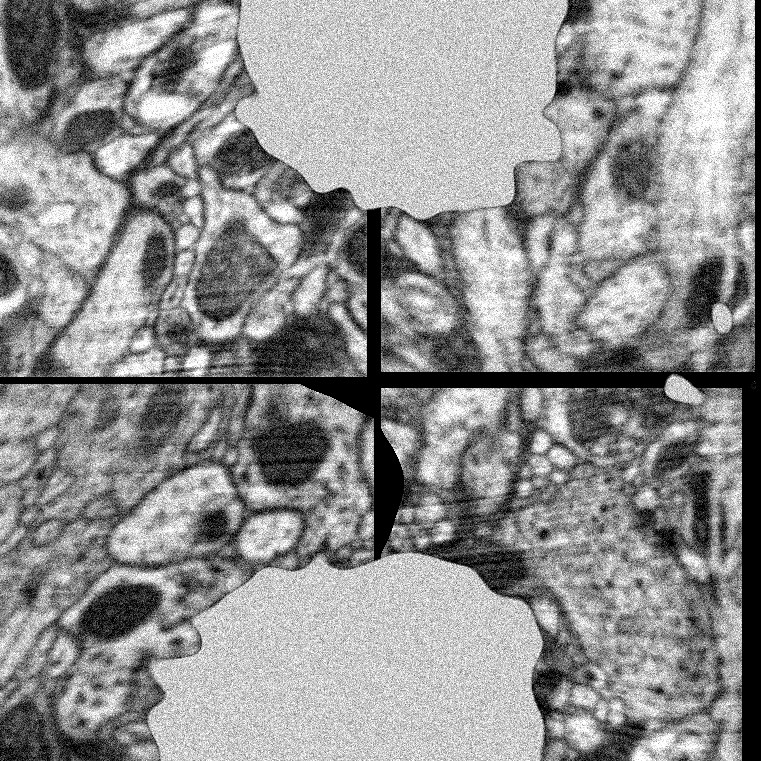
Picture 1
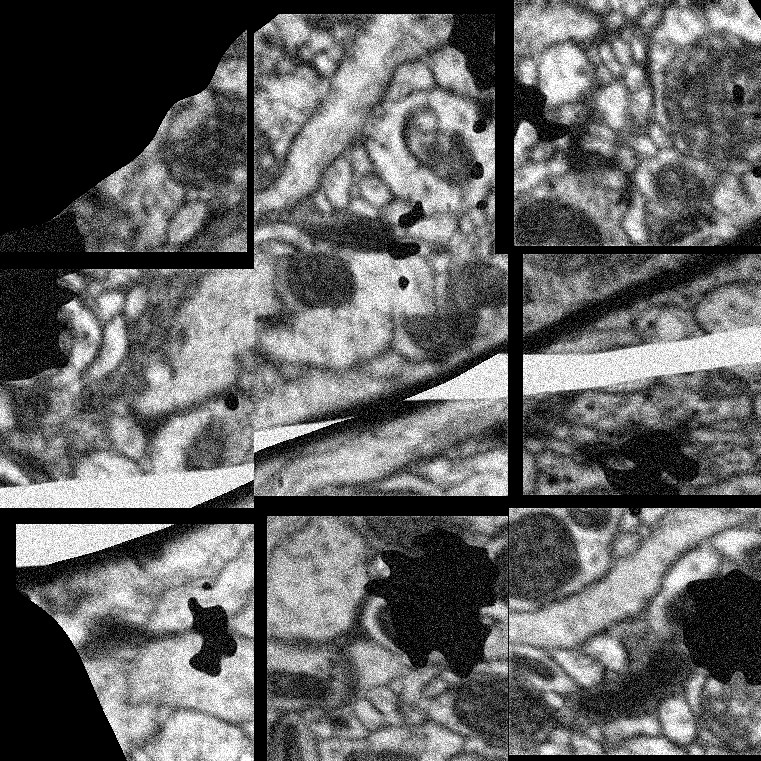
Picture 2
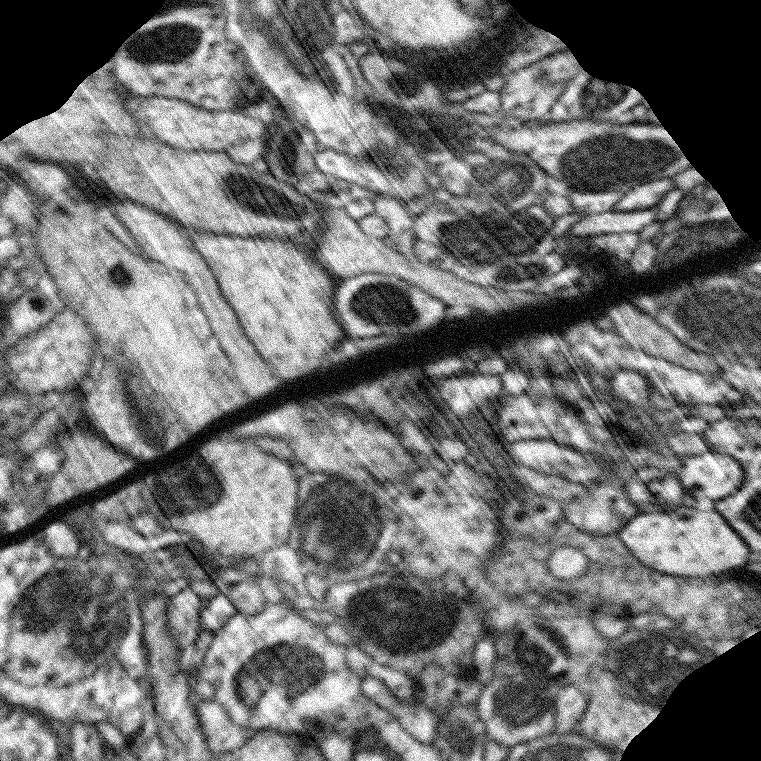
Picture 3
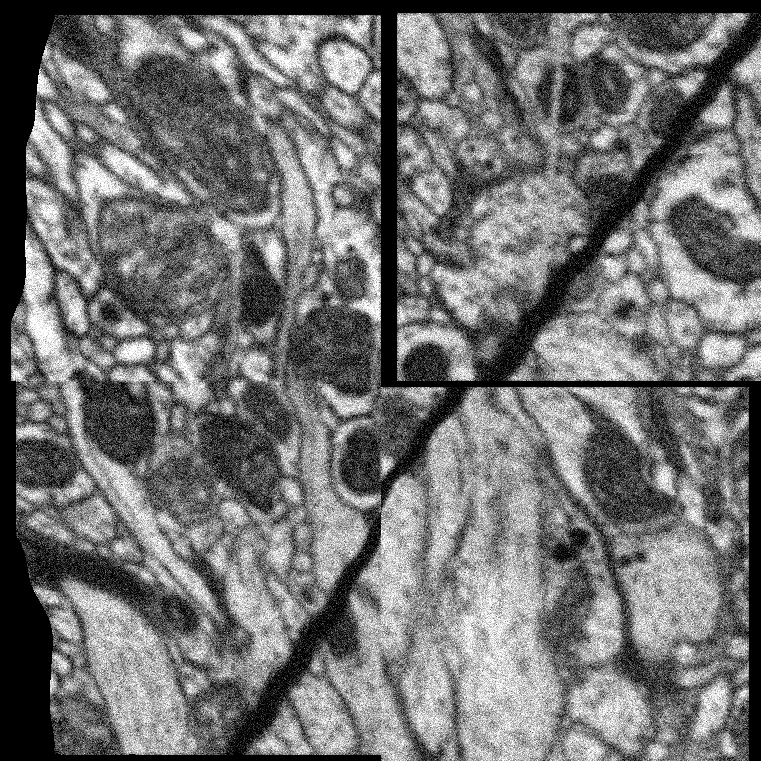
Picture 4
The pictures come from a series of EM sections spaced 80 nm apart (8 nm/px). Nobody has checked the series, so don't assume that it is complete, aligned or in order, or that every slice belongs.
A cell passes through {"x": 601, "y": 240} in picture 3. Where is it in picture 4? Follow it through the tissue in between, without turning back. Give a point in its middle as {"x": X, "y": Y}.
{"x": 193, "y": 360}

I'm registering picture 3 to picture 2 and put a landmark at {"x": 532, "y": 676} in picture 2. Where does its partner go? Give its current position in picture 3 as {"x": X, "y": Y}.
{"x": 527, "y": 264}

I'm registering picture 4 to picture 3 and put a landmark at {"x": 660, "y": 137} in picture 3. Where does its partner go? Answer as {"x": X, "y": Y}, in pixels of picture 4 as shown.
{"x": 74, "y": 382}

